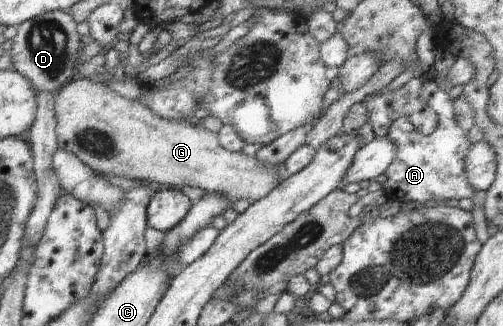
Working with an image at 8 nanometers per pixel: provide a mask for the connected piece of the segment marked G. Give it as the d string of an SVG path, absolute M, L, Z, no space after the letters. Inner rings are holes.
M91 79L69 81L57 95L57 136L58 147L75 153L85 165L99 173L117 175L129 180L142 180L155 187L181 188L185 186L200 188L207 193L223 193L231 201L246 199L250 204L261 201L275 191L279 185L277 167L261 163L257 157L247 153L233 152L221 145L217 132L211 132L202 126L193 126L189 121L167 121L157 117L149 107L121 97L109 88L107 83L97 83Z

